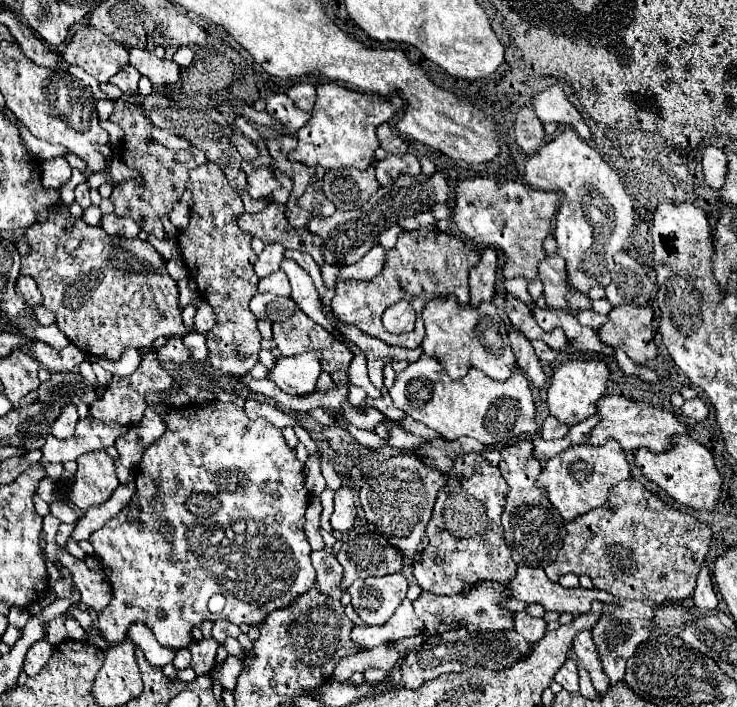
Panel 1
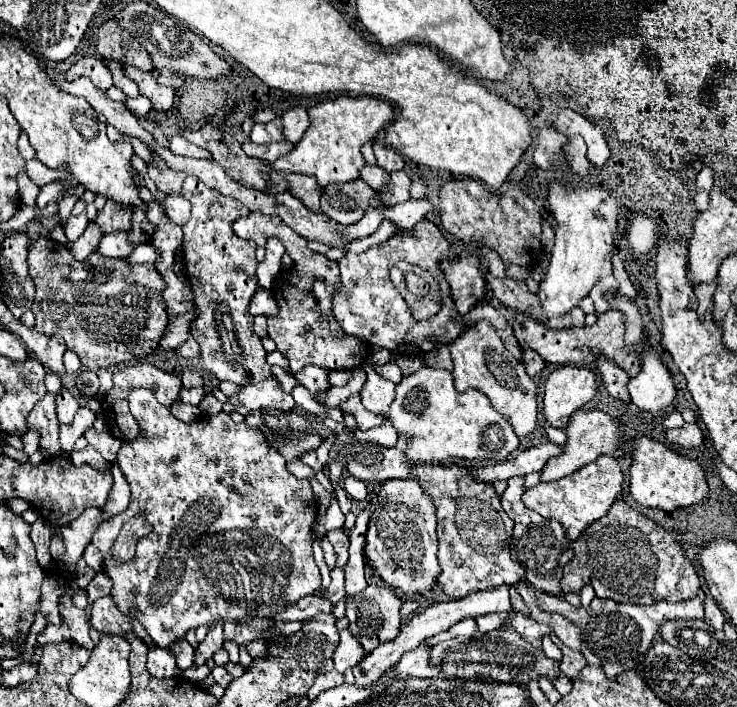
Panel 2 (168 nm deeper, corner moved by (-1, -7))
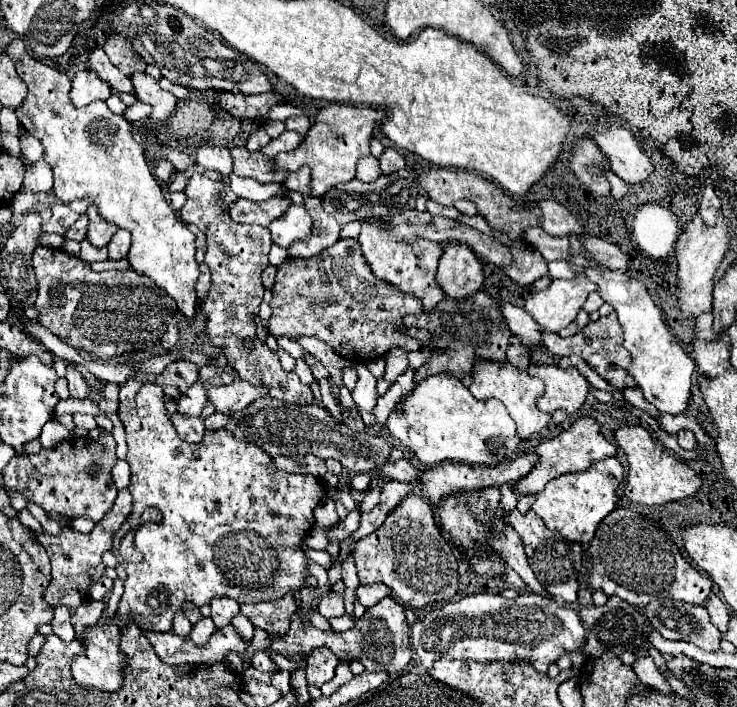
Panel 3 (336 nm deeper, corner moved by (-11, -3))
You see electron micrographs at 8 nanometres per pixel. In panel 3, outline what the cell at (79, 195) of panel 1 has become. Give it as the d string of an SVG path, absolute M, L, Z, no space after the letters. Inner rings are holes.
M80 216L80 218L70 226L70 230L66 232L64 238L70 238L70 240L78 240L78 242L82 242L82 240L86 238L86 226L88 226L88 218L86 218L86 216Z

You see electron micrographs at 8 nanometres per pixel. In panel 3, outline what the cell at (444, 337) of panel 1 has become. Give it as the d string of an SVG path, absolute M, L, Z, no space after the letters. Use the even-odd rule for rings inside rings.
M476 360L476 370L472 370L470 392L478 400L486 400L486 398L500 400L506 406L512 420L516 422L516 430L518 430L518 436L522 440L526 440L532 434L538 434L542 428L548 426L548 422L552 418L548 412L540 412L538 406L536 406L536 400L540 398L540 394L544 394L544 382L540 378L536 378L536 376L530 376L526 370L514 368L508 362Z

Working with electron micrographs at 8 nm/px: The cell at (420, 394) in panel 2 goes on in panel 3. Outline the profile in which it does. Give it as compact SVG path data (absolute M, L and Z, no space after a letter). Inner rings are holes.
M436 374L418 382L414 392L402 400L402 412L390 412L386 428L390 436L400 446L414 452L424 466L444 460L494 466L514 456L522 444L512 418L500 402L492 398L476 400L470 390L450 374Z

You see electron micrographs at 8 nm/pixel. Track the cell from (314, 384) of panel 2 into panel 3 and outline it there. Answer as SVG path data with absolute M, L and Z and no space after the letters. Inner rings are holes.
M296 360L296 368L294 368L294 372L302 378L302 382L304 382L304 384L312 384L312 382L314 382L312 368L310 368L304 360Z

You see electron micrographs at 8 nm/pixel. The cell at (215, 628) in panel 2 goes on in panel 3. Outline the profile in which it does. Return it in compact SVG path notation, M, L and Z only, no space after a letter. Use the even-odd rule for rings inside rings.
M214 598L210 602L210 608L212 608L212 620L218 630L222 630L226 624L230 624L232 618L240 612L238 604L232 598Z

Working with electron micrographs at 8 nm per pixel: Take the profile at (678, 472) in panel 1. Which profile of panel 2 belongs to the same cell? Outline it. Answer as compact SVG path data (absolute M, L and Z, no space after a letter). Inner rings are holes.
M636 436L630 454L630 496L638 504L670 512L676 508L698 504L706 496L708 484L704 478L704 470L694 460L688 460L670 446L664 446L646 436Z

